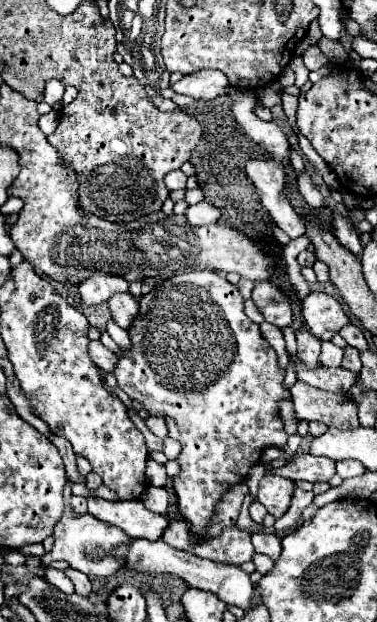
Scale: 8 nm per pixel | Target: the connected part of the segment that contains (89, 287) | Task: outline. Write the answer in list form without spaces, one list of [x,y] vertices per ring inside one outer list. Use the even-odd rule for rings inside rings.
[[[95,273],[93,279],[79,285],[79,297],[85,305],[101,305],[115,293],[127,293],[129,283],[117,275]]]

